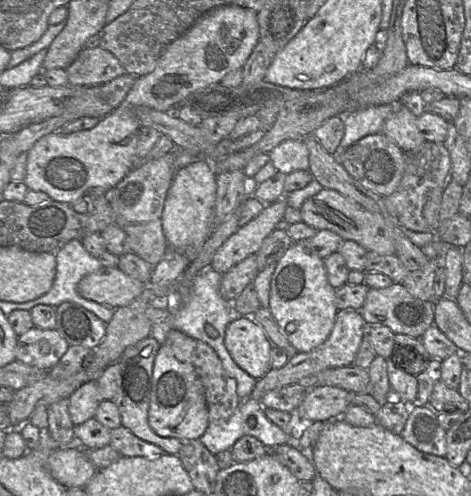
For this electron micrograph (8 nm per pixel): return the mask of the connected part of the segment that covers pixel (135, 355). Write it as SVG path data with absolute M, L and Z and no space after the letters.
M151 336L128 346L116 361L120 365L120 386L113 402L119 409L121 424L138 438L160 447L165 453L177 455L186 441L157 435L149 425L148 412L152 393L153 365L161 345Z

